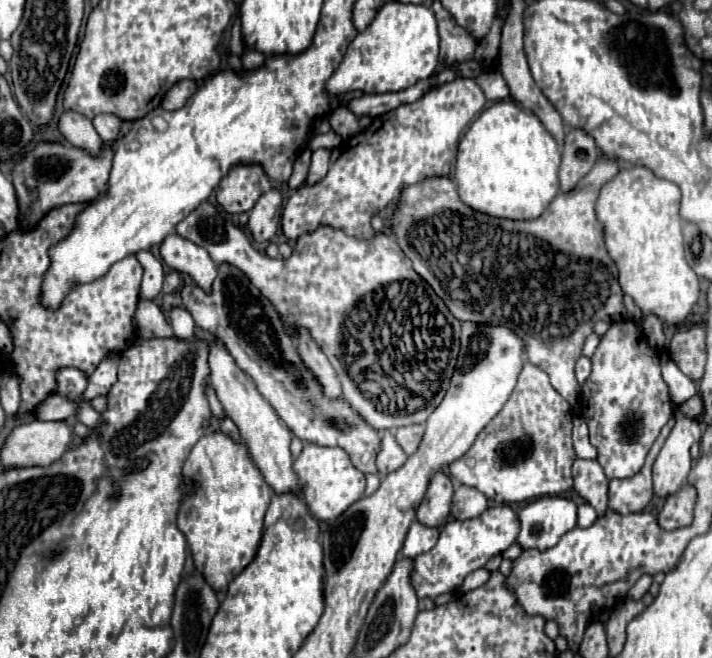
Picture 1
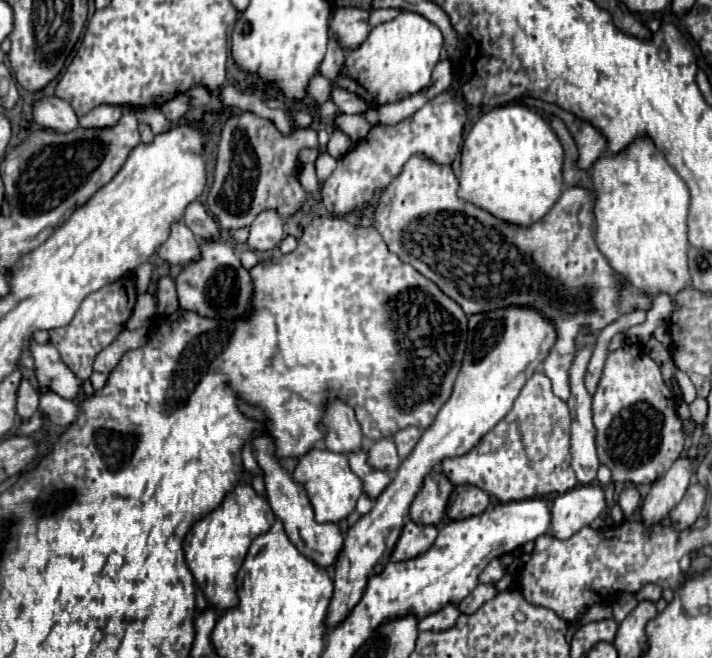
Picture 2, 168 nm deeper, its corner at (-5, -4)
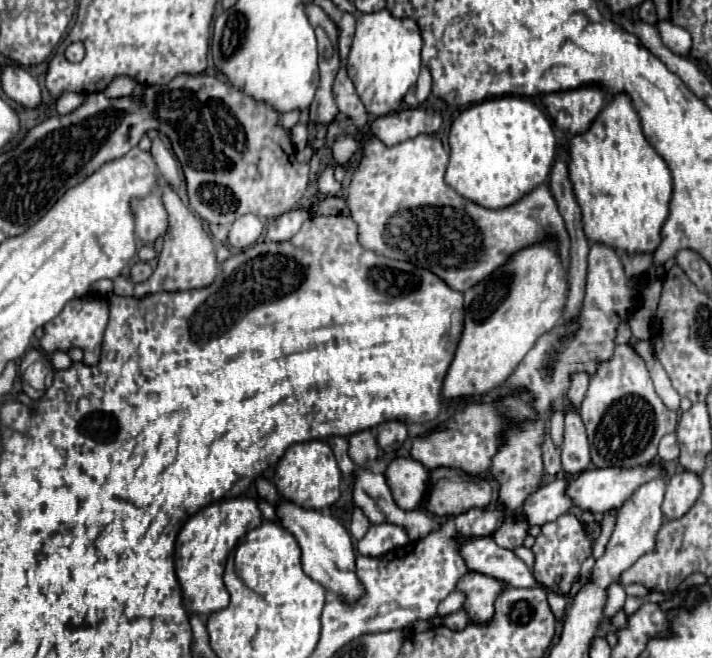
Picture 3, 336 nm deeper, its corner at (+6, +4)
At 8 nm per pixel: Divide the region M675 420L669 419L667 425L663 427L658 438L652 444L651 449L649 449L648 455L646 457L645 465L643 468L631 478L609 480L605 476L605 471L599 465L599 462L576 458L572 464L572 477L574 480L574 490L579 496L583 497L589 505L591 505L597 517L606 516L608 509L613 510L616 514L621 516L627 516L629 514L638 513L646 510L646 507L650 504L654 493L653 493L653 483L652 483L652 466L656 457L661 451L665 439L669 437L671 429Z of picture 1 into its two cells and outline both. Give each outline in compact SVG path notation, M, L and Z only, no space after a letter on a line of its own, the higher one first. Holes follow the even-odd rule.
M672 418L663 427L658 438L649 449L645 465L638 474L631 478L610 480L608 484L608 504L609 509L613 512L621 516L627 516L646 510L654 496L652 466L674 424L675 420Z
M576 458L572 464L572 477L576 493L594 508L597 517L606 516L610 480L599 462Z

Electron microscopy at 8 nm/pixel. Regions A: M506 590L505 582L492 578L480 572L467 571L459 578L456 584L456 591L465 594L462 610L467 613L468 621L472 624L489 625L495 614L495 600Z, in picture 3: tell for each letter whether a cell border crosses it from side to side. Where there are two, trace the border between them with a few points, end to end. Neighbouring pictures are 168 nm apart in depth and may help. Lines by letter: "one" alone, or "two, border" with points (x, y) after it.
A: one

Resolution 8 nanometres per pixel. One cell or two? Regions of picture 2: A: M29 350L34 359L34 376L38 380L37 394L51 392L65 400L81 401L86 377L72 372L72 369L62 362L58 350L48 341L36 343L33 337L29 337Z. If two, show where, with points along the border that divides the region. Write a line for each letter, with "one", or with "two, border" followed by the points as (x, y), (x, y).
A: one

